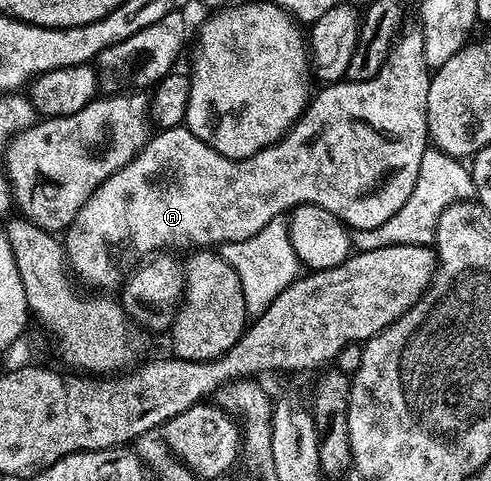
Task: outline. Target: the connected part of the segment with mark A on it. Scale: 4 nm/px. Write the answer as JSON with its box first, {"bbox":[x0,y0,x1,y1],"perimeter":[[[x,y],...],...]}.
{"bbox":[64,31,432,289],"perimeter":[[[421,31],[408,32],[398,38],[394,47],[390,49],[388,58],[380,66],[380,70],[375,76],[367,80],[347,79],[345,82],[330,82],[322,86],[319,92],[317,89],[303,110],[302,116],[286,135],[282,136],[272,146],[262,148],[256,154],[252,154],[243,160],[233,160],[216,150],[212,150],[212,146],[200,142],[200,138],[196,138],[196,134],[192,134],[190,129],[185,126],[155,131],[147,139],[143,148],[124,167],[116,170],[116,174],[112,174],[94,191],[92,198],[88,198],[88,202],[84,202],[80,214],[76,214],[76,218],[70,223],[70,227],[65,229],[64,251],[69,271],[73,275],[75,272],[84,283],[91,284],[94,288],[115,287],[114,289],[117,289],[139,264],[163,250],[186,247],[190,250],[206,250],[211,246],[244,242],[244,238],[252,238],[252,234],[256,234],[264,226],[275,223],[281,212],[283,214],[289,213],[291,210],[299,208],[301,204],[315,204],[324,210],[328,210],[350,230],[359,228],[360,230],[370,231],[384,225],[401,207],[405,206],[409,195],[412,194],[413,187],[416,186],[417,174],[420,172],[421,158],[423,158],[428,147],[426,107],[428,106],[428,86],[432,72],[425,64],[424,42],[422,41]]]}

